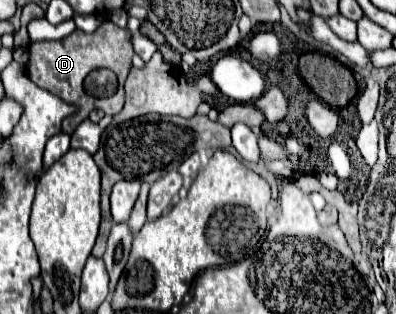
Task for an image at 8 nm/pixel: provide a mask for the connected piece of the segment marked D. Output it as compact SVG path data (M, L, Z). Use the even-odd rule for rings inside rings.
M105 20L93 34L85 34L83 30L75 30L73 34L69 34L63 40L55 40L55 42L35 42L29 44L29 66L27 66L27 74L29 78L39 86L45 88L47 92L59 96L63 102L67 104L75 104L79 106L79 112L75 114L75 118L67 118L63 120L63 132L65 134L73 134L75 128L89 118L89 114L93 110L103 110L109 116L115 116L125 102L125 92L123 92L123 84L125 78L131 70L131 58L133 58L133 46L129 40L129 30L123 30L119 26L115 26L111 20ZM97 68L109 68L111 72L117 74L119 78L119 88L113 96L109 98L95 98L89 96L83 88L83 80L87 78L89 72L97 70Z

